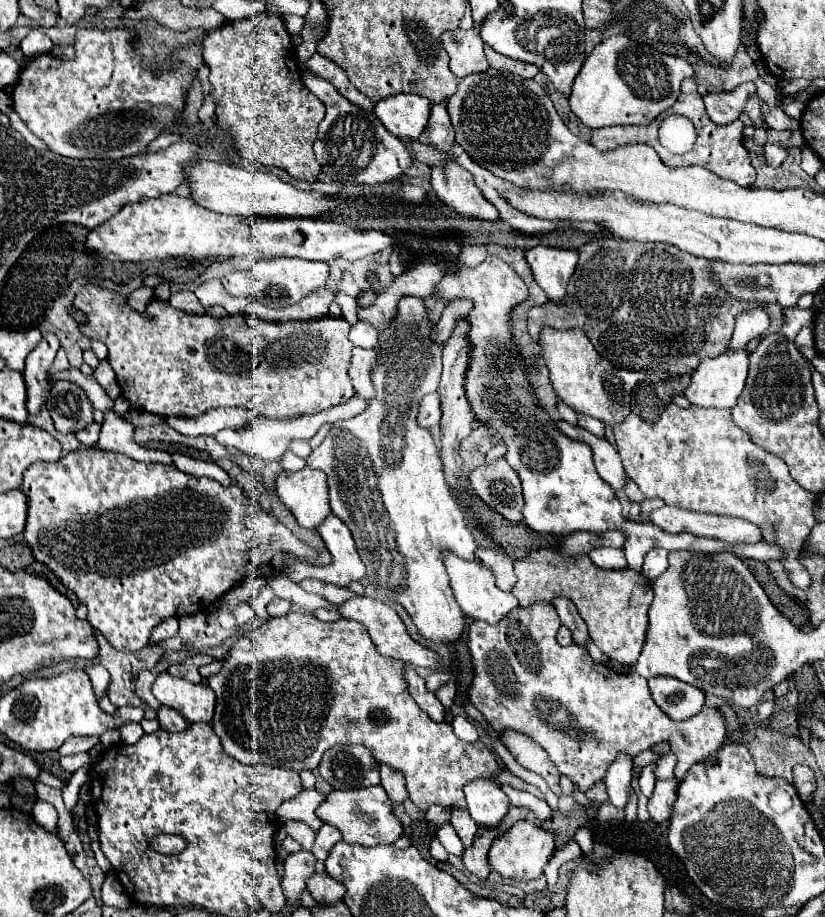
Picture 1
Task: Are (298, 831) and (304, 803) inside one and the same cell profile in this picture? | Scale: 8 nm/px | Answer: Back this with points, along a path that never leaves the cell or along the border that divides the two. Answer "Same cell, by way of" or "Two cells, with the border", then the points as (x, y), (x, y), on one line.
Two cells, with the border (281, 824), (288, 822), (289, 820), (295, 819), (299, 822), (304, 822), (305, 824), (308, 824), (316, 833)

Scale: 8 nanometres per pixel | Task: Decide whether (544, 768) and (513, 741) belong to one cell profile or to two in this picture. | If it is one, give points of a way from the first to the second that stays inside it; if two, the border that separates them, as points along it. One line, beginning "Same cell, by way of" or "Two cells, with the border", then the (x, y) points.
Same cell, by way of (530, 756)

